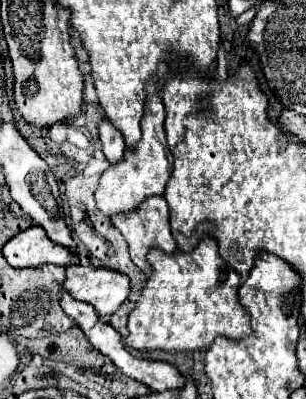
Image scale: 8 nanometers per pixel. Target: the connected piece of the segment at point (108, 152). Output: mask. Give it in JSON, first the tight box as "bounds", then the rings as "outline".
{"bounds":[99,119,125,163],"outline":[[[109,119],[101,121],[99,139],[101,139],[101,149],[109,163],[117,163],[123,159],[123,151],[125,151],[123,133],[119,133],[119,129],[115,129]]]}

